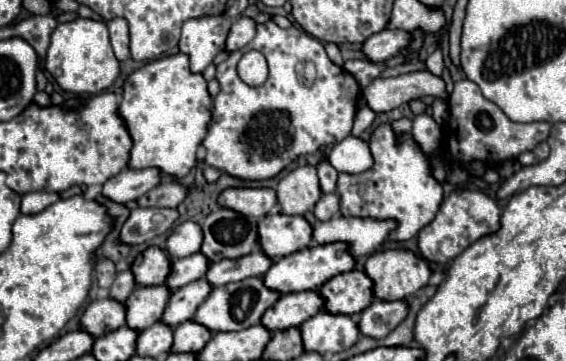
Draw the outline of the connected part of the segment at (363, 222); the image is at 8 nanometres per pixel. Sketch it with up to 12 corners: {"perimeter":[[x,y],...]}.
{"perimeter":[[334,216],[314,226],[318,244],[346,242],[352,256],[376,252],[396,220]]}

